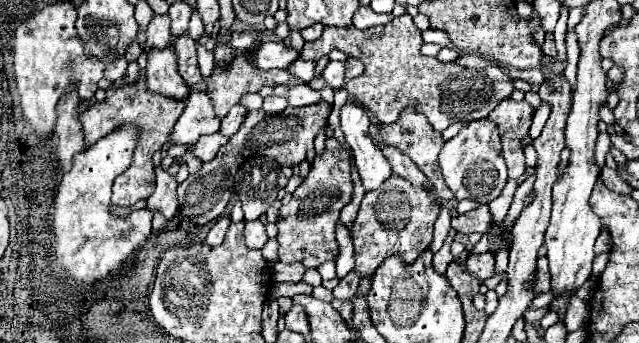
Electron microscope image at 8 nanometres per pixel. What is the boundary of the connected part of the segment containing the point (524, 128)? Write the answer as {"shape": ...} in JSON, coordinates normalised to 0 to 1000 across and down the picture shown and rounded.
{"shape":[[[800,286],[787,292],[781,315],[765,332],[781,373],[784,420],[787,420],[787,461],[797,490],[797,519],[809,525],[822,501],[822,455],[818,455],[818,402],[828,397],[831,350],[834,350],[834,309],[825,292],[806,297]]]}

